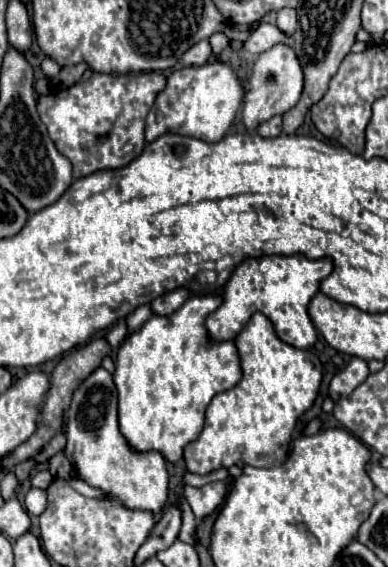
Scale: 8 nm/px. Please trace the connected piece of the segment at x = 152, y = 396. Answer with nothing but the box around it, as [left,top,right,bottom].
[113,295,241,463]

